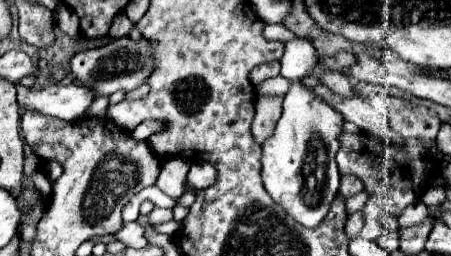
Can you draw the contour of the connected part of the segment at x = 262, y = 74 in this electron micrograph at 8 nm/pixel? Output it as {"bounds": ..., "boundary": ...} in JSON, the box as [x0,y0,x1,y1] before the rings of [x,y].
{"bounds":[250,61,280,85],"boundary":[[[278,61],[264,63],[264,65],[258,65],[256,69],[252,69],[252,73],[250,73],[250,81],[252,81],[254,85],[258,85],[260,81],[270,79],[270,77],[276,77],[278,73],[280,73],[280,63],[278,63]]]}

